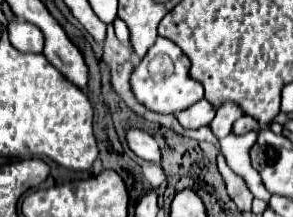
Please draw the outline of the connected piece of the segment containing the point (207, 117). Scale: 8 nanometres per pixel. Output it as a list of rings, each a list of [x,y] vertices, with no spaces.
[[[200,99],[192,107],[188,107],[186,111],[180,111],[178,121],[186,129],[198,129],[198,127],[204,127],[204,125],[210,125],[214,115],[216,115],[214,105],[210,105],[210,101],[206,101],[206,99]]]

